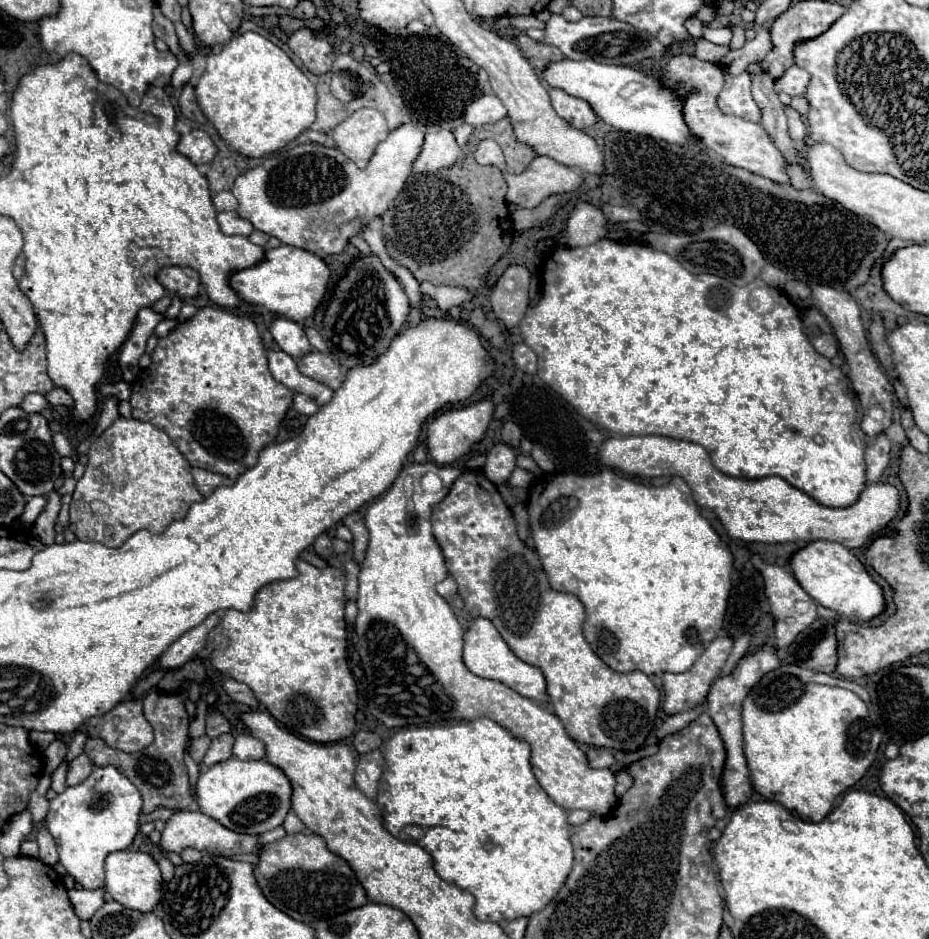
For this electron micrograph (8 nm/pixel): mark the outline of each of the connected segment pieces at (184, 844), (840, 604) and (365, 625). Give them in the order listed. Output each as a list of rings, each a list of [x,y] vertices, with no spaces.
[[[187,809],[185,811],[175,811],[169,817],[169,821],[165,823],[165,829],[161,831],[159,849],[165,851],[165,853],[177,853],[177,855],[181,855],[189,847],[193,847],[197,851],[203,851],[203,853],[225,855],[225,857],[233,857],[237,853],[259,853],[257,837],[229,831],[221,823],[217,823],[215,819],[203,815],[201,811],[187,811]]]
[[[811,541],[803,549],[791,555],[791,571],[799,585],[823,607],[833,609],[841,617],[847,617],[853,623],[865,623],[871,617],[879,615],[885,607],[881,587],[869,577],[861,561],[841,543],[835,541]]]
[[[435,463],[407,465],[401,469],[399,477],[391,489],[369,505],[365,513],[365,523],[369,529],[369,547],[359,573],[359,597],[357,597],[357,651],[367,677],[367,709],[387,727],[425,727],[425,725],[447,725],[451,721],[471,721],[477,717],[489,717],[501,727],[509,729],[515,737],[531,745],[531,767],[549,797],[563,809],[589,809],[605,817],[617,803],[613,795],[615,775],[609,769],[587,767],[585,753],[577,743],[565,733],[563,723],[557,715],[541,711],[535,701],[515,693],[511,687],[481,679],[473,675],[461,655],[463,655],[463,627],[459,625],[449,603],[437,595],[435,585],[447,577],[447,565],[441,547],[435,543],[431,533],[431,511],[449,492],[453,481],[461,475],[459,467],[441,467]]]

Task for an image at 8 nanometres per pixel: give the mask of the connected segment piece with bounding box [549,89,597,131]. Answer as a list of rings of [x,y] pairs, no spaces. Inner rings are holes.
[[[549,89],[549,95],[551,95],[551,105],[555,107],[555,113],[561,119],[567,119],[571,127],[579,127],[583,131],[597,121],[597,115],[587,105],[587,101],[571,97],[561,89]]]

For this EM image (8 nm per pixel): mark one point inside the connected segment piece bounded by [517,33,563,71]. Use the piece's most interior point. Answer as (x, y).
(539, 54)

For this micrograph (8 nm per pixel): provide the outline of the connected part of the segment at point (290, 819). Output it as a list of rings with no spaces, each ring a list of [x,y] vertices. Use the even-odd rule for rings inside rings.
[[[293,811],[287,813],[287,819],[283,821],[283,827],[285,827],[287,833],[299,833],[299,831],[305,829],[305,825],[299,821],[299,817]]]

